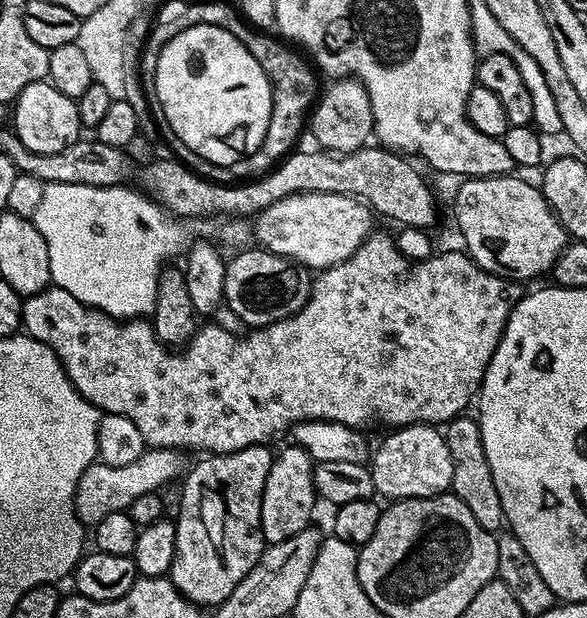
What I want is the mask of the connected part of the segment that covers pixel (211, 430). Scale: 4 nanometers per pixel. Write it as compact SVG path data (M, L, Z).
M373 233L364 240L359 249L346 261L333 267L323 268L320 275L311 280L312 291L308 300L298 314L272 323L268 327L258 327L249 330L248 336L235 335L224 327L201 326L195 332L183 349L169 349L156 336L151 322L137 317L127 321L112 318L105 311L97 311L95 307L88 307L78 297L66 293L66 289L49 285L43 291L27 296L20 305L20 322L23 330L39 343L45 343L55 355L60 358L60 364L68 374L78 394L90 401L101 412L109 415L125 415L138 425L138 433L142 433L145 444L149 448L170 447L185 449L193 447L200 453L213 455L229 455L247 447L259 447L271 444L275 435L289 430L292 424L300 423L303 419L329 419L355 429L363 428L363 423L394 423L392 425L431 424L444 425L449 419L457 418L460 411L468 402L473 402L474 396L480 390L485 369L496 352L501 337L504 335L505 325L512 314L512 308L521 298L522 290L510 283L507 278L493 275L477 266L467 252L457 251L437 252L422 262L414 263L405 259L402 252L396 247L395 238L391 234L379 235Z

